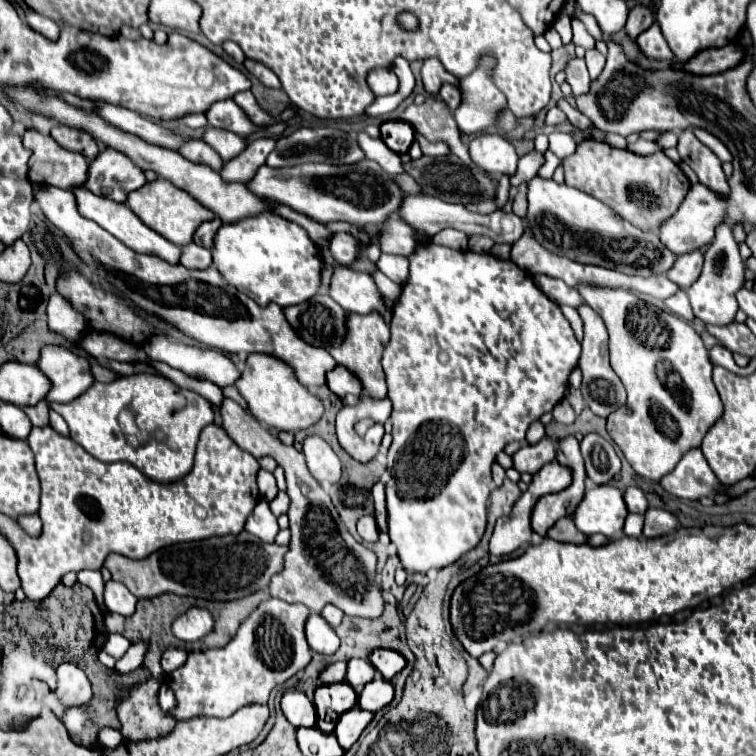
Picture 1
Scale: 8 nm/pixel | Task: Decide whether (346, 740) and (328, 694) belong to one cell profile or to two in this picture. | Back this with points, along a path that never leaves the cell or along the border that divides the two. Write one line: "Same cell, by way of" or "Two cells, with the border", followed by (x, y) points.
Two cells, with the border (334, 733), (335, 727), (337, 726), (338, 720), (341, 718), (341, 715), (349, 711), (349, 709), (352, 709), (353, 707), (357, 706)

